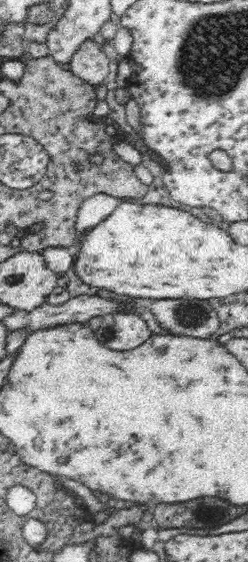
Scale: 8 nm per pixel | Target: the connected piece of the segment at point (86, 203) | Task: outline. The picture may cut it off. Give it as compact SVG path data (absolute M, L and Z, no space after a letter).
M97 194L84 200L78 211L77 233L89 227L102 223L109 215L116 211L116 207L124 199L107 194Z

